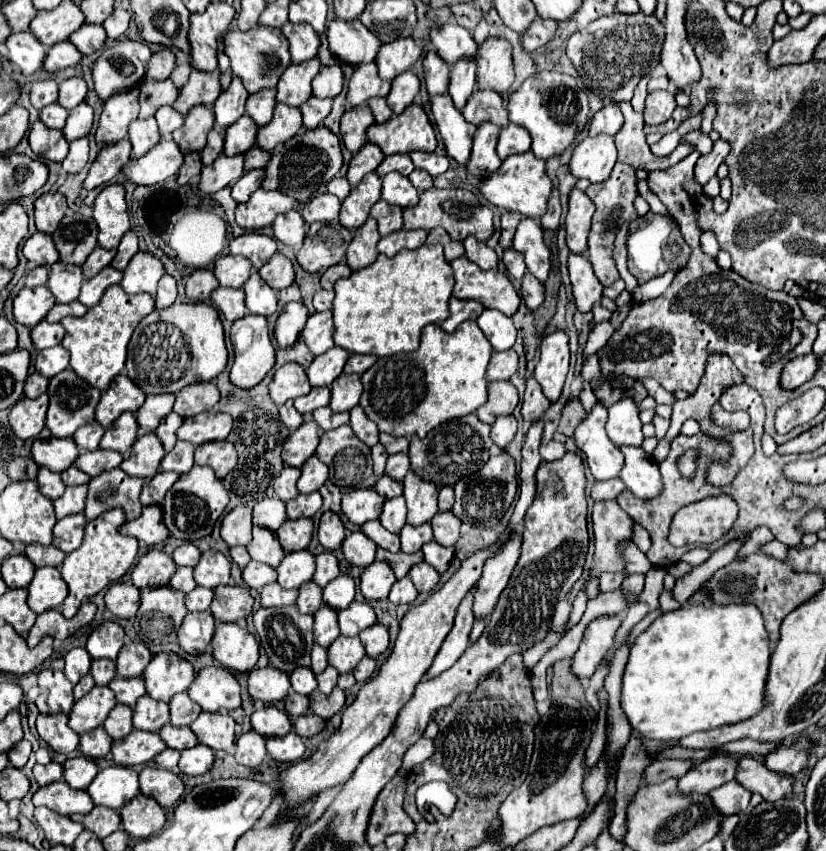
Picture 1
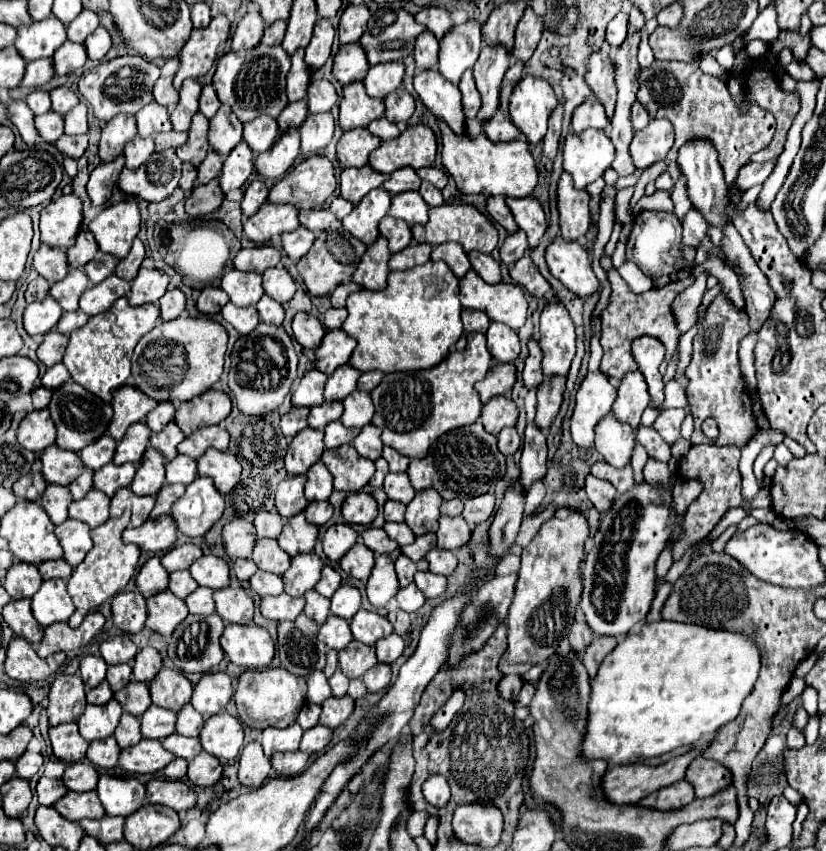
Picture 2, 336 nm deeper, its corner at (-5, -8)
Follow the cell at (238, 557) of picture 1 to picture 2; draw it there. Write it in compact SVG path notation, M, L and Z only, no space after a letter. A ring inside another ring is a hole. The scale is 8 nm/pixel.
M235 559L233 561L233 571L235 571L239 581L247 581L257 571L257 565L251 559Z

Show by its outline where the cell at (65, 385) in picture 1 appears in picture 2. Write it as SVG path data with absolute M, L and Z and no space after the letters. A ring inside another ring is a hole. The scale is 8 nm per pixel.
M69 379L69 383L65 383L53 391L49 411L51 411L51 417L57 425L57 441L55 441L57 447L69 449L75 453L81 451L85 445L93 443L95 439L99 439L107 431L107 425L113 415L113 409L109 403L97 399L93 393L89 393L87 389L83 389L81 385L77 385L71 379Z

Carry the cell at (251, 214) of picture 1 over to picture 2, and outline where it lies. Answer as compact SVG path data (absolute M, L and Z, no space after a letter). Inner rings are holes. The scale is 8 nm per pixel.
M265 203L253 217L245 219L243 231L253 243L267 243L271 237L295 231L299 227L297 209L293 205L273 205Z

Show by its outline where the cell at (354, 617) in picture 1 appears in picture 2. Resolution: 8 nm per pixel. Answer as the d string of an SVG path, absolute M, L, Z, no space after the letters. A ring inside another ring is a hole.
M359 609L355 617L349 621L349 627L353 637L365 645L375 645L379 639L393 633L393 627L387 617L367 609Z

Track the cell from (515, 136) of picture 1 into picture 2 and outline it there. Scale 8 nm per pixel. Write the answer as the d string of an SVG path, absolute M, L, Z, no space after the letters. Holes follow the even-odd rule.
M497 111L493 115L493 119L481 123L481 127L483 127L485 135L491 141L513 141L519 135L519 129L511 123L511 119L509 119L509 115L505 111Z

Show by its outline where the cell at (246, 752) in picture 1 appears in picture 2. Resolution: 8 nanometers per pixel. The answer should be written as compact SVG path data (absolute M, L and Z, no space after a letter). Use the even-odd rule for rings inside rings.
M251 741L243 747L239 757L239 781L247 787L261 787L271 769L269 759L265 757L259 743Z

